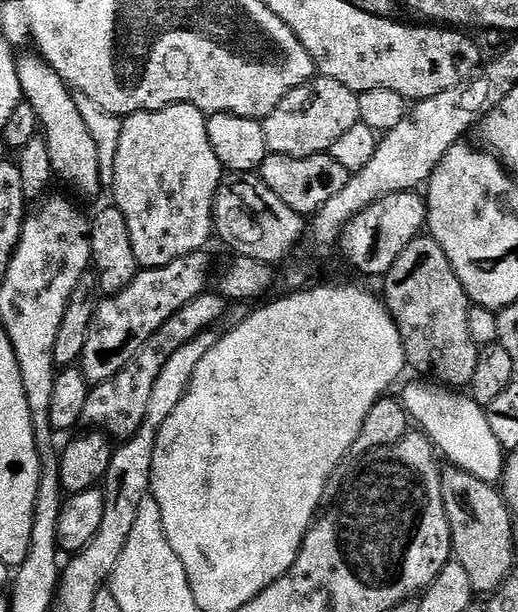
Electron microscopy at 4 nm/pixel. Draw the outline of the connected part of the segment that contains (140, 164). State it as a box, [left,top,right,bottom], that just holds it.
[113,103,224,268]

